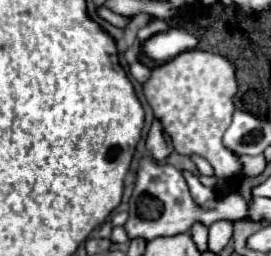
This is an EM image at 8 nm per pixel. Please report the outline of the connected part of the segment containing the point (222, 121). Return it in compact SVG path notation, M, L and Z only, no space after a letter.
M182 51L172 61L152 69L152 75L142 83L142 91L154 111L154 117L162 123L164 131L170 135L176 153L180 155L200 155L212 167L216 177L206 177L209 187L214 190L225 188L240 177L240 161L222 145L222 135L228 129L234 113L232 97L236 95L236 67L226 57L206 53L206 51Z

